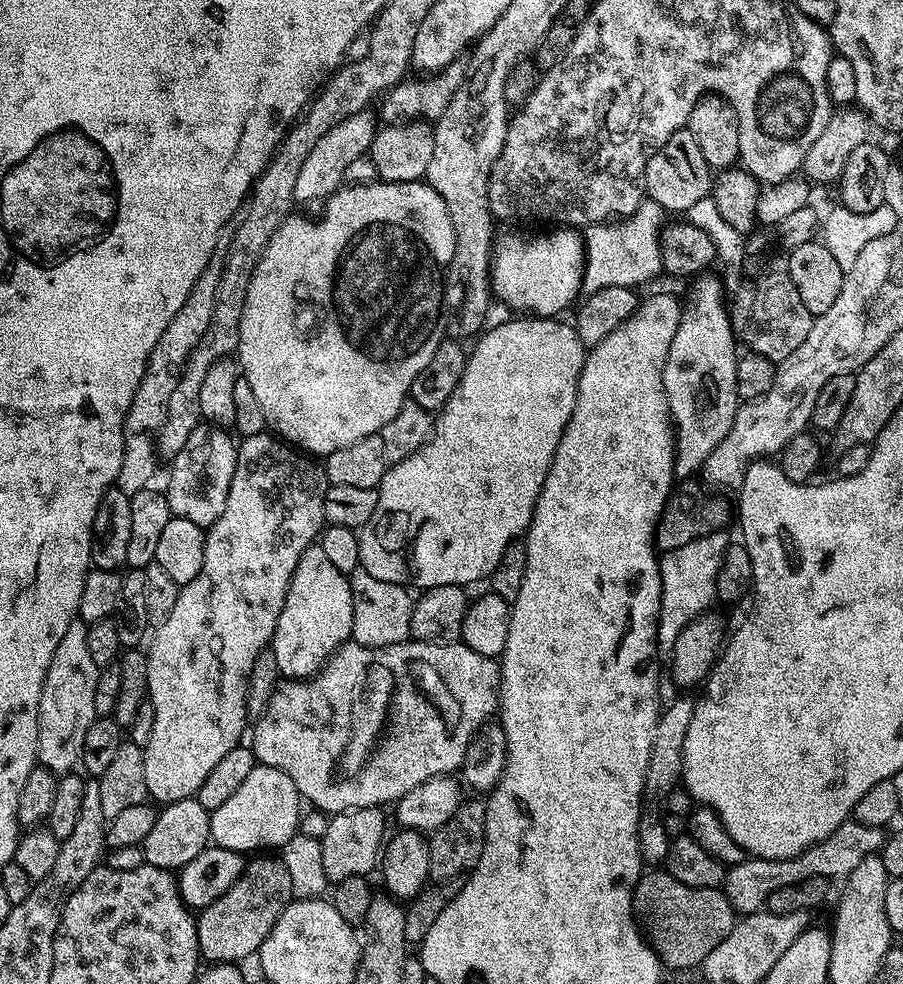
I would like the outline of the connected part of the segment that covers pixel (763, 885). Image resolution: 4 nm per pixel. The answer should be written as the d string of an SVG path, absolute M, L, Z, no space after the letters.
M849 818L842 826L838 826L838 830L834 830L834 834L810 846L801 856L795 856L789 860L745 858L742 863L731 865L724 873L722 890L728 896L728 901L732 903L732 908L737 914L759 912L767 905L770 894L774 894L774 890L782 886L790 886L794 882L802 882L806 878L819 876L848 877L854 870L854 866L862 862L862 858L879 853L885 839L885 829L866 826L860 824L855 818Z

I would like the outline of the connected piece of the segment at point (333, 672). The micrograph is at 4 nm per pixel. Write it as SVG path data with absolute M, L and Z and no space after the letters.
M412 640L385 648L367 648L355 642L343 644L333 656L328 657L324 667L315 676L307 680L288 680L281 683L276 693L270 698L262 718L255 721L250 728L250 747L256 755L259 763L270 766L274 770L282 770L294 782L294 786L300 791L301 797L308 800L313 809L325 814L345 812L351 808L375 808L377 806L391 805L401 800L414 786L422 786L435 776L452 774L463 765L464 756L468 752L468 743L479 728L483 728L497 715L498 693L500 690L500 665L491 656L474 654L462 642L441 642L427 644L424 640Z

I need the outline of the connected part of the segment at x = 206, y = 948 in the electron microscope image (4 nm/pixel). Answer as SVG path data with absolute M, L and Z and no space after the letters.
M260 854L249 859L244 865L244 873L210 906L206 906L196 922L200 955L213 964L236 964L247 956L255 957L266 934L274 930L274 922L282 914L284 907L293 899L290 886L290 870L286 870L283 859L276 860L272 854Z

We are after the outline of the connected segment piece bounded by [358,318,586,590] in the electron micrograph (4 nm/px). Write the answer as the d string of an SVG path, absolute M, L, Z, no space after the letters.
M509 318L502 326L487 329L475 341L477 344L473 346L472 352L470 348L467 353L464 373L454 394L450 394L450 398L435 417L431 439L425 441L420 449L410 454L404 461L391 465L388 473L382 478L378 489L378 506L374 506L370 522L366 522L358 532L360 567L366 570L366 574L374 574L374 578L382 578L382 582L403 584L416 590L455 584L469 586L468 584L482 579L483 576L484 579L491 577L494 566L498 566L505 550L527 533L534 514L534 506L538 502L538 494L550 470L550 462L554 462L558 442L570 422L570 414L576 405L578 378L582 374L586 355L584 343L578 338L575 327L571 323L563 324L562 321L560 318Z

